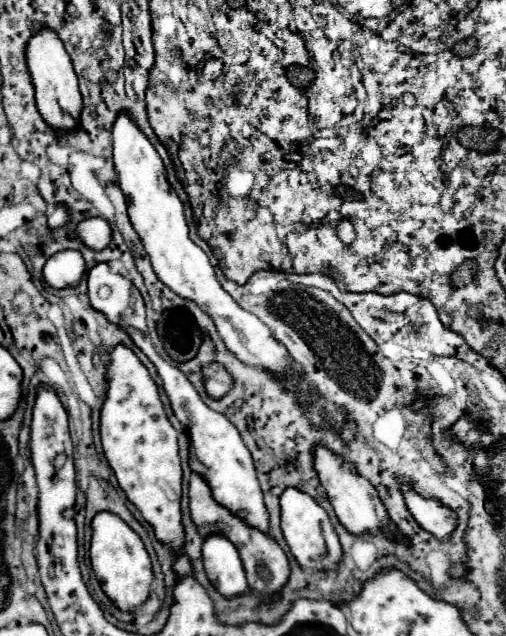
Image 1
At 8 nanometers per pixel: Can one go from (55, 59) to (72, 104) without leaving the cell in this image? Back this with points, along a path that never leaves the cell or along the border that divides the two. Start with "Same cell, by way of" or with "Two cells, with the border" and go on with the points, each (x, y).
Same cell, by way of (60, 82)

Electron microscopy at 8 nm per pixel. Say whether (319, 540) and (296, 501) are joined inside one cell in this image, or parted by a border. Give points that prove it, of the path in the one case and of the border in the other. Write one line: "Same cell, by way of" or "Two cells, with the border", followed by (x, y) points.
Same cell, by way of (310, 519)

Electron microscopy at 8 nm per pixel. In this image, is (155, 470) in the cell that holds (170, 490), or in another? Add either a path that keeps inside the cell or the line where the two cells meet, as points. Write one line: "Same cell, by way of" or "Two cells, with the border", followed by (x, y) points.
Same cell, by way of (161, 480)

